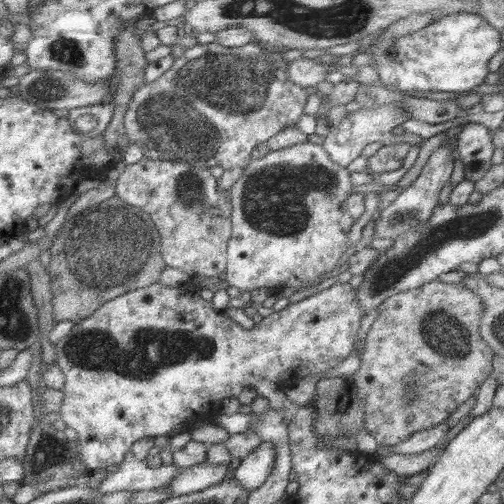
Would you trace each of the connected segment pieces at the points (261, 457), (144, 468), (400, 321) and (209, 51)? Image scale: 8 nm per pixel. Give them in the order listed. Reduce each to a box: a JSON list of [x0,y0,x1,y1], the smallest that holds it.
[[232,442,276,493],[98,452,183,494],[355,279,495,446],[125,40,309,171]]

